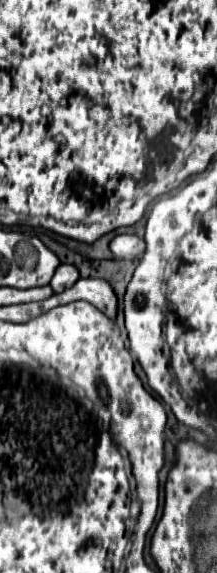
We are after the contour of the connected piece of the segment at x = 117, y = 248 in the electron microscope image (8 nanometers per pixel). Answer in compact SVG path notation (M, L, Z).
M117 235L109 243L109 249L115 259L135 259L135 257L143 255L145 241L139 239L137 235Z

